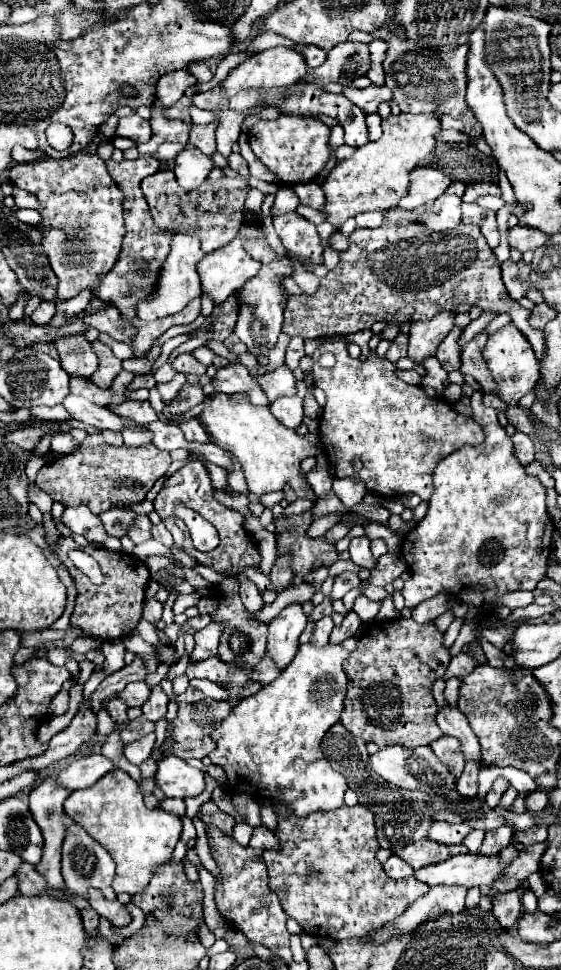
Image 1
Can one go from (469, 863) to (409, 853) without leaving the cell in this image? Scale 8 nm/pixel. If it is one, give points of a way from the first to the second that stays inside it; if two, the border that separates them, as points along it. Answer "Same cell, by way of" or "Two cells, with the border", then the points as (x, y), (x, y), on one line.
Two cells, with the border (414, 871), (420, 870), (423, 866), (444, 862), (456, 855), (469, 853)

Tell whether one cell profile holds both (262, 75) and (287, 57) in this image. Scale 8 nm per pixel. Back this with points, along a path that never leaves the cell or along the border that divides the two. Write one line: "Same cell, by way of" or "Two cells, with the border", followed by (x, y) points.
Same cell, by way of (275, 66)

